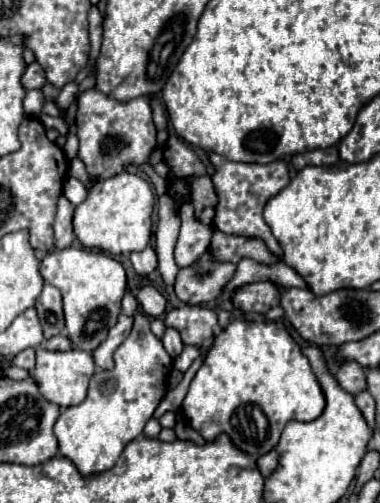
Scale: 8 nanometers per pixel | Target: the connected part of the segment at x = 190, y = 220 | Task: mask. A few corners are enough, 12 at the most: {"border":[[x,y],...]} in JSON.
{"border":[[191,202],[179,208],[175,262],[185,268],[207,252],[213,228],[195,218]]}

